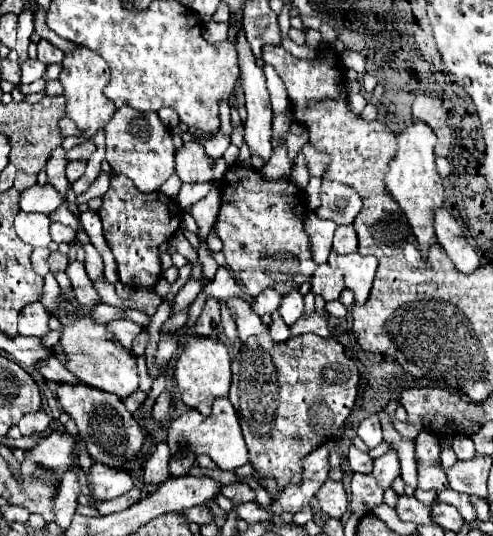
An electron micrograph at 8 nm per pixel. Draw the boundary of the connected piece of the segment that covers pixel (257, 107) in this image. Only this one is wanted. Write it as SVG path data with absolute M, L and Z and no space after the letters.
M242 28L238 30L238 44L236 44L236 50L238 50L238 60L240 60L240 80L242 80L242 88L244 88L244 94L246 94L246 110L248 110L248 120L244 122L244 140L250 148L252 154L258 154L262 156L264 162L268 162L268 158L272 156L272 144L270 144L270 134L272 134L272 108L270 108L270 96L268 96L268 90L266 90L266 78L264 78L264 72L256 66L256 58L246 42L246 38L242 36Z

